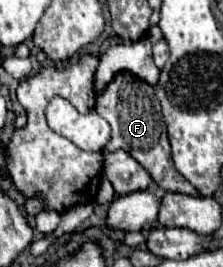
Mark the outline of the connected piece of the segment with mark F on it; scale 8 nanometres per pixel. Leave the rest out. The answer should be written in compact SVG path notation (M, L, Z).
M117 72L117 76L113 76L113 80L107 84L105 92L97 98L95 110L109 122L113 130L111 142L105 146L107 152L115 152L119 148L127 150L151 174L157 186L167 192L201 196L173 166L171 146L167 140L167 126L165 126L161 106L151 84L133 76L131 72Z

